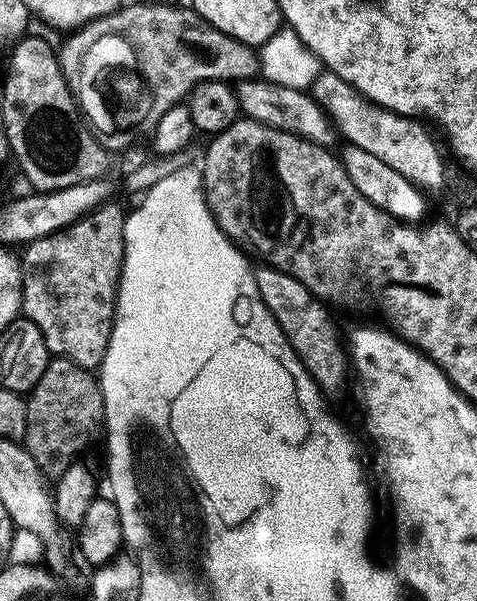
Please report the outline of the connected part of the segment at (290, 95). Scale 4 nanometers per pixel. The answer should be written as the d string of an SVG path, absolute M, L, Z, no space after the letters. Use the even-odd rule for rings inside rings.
M264 78L240 81L235 88L238 109L248 119L263 122L280 132L290 132L302 136L313 144L333 146L339 140L338 129L325 109L322 108L308 91L291 90L278 84L270 84Z

